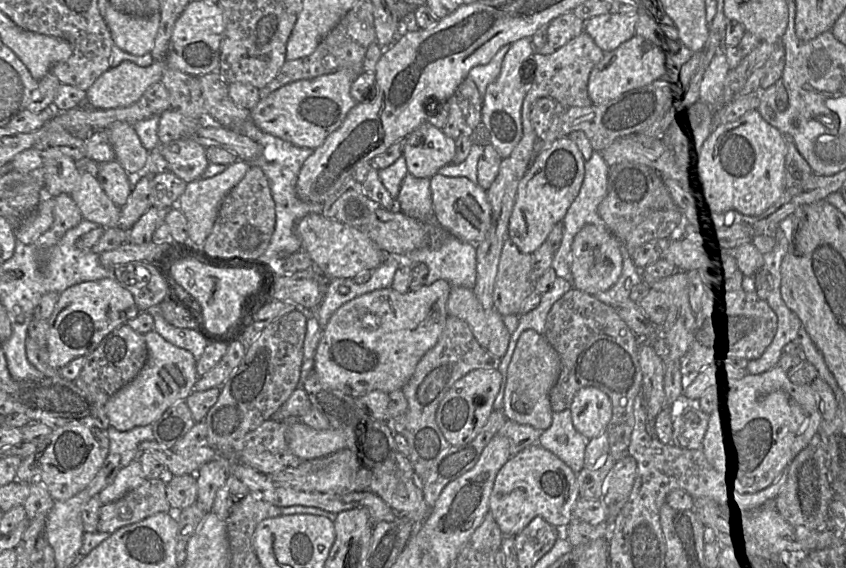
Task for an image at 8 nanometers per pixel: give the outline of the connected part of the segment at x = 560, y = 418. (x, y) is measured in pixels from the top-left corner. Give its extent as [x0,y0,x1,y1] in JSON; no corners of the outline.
[537,409,589,474]

